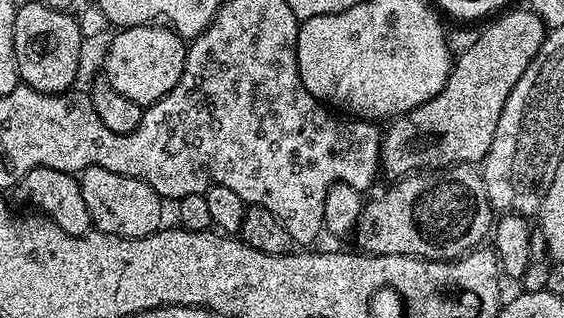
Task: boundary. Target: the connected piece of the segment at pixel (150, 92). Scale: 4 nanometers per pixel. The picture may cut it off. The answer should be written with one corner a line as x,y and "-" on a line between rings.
162,23
133,25
131,29
122,29
119,34
119,37
109,38
111,41
106,49
105,80
110,81
112,87
124,95
124,99
132,99
143,107
152,105
168,95
172,87
176,87
182,73
180,49
179,53
177,49
180,38
173,29

